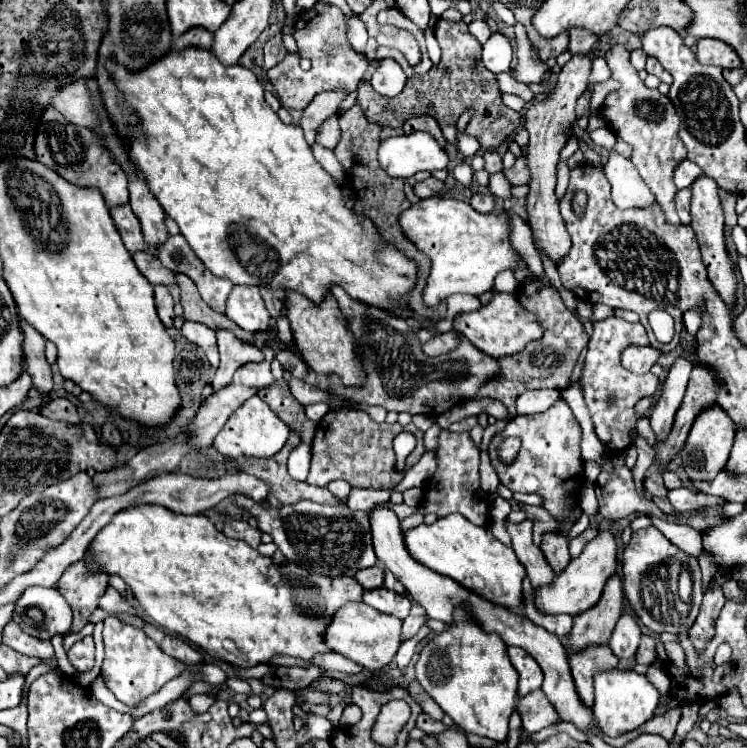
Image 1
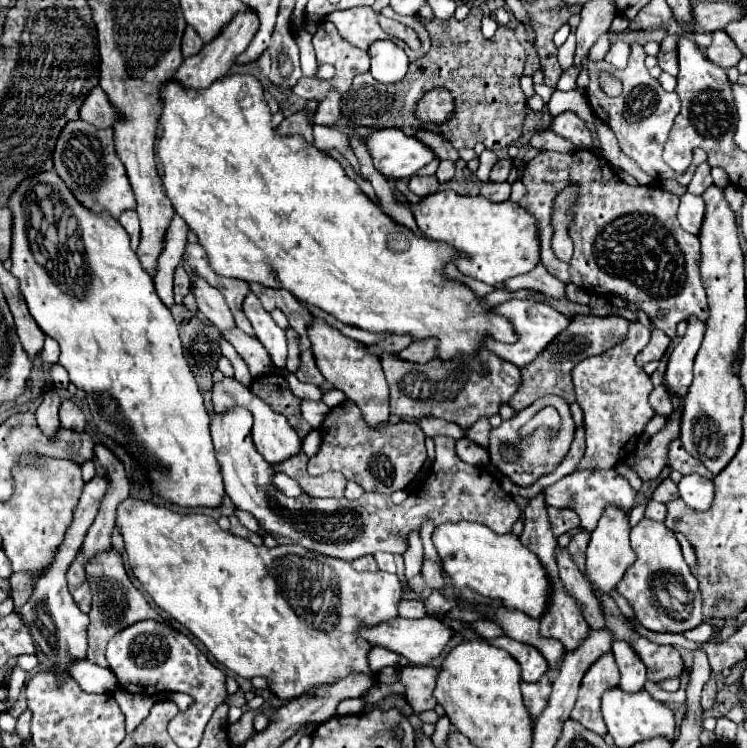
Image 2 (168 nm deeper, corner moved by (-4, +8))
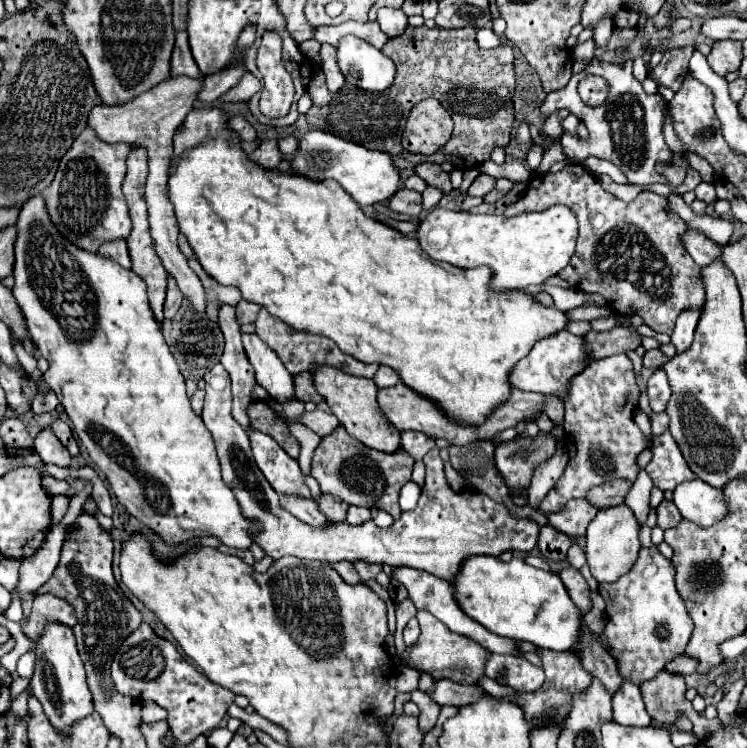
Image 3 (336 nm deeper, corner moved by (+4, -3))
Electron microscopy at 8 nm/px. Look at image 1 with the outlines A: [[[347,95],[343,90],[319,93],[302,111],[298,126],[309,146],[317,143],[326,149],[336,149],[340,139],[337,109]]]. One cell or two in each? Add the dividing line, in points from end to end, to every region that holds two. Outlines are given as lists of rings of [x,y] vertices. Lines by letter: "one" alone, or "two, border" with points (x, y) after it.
A: two, border (336, 114), (333, 113), (316, 129), (316, 142)

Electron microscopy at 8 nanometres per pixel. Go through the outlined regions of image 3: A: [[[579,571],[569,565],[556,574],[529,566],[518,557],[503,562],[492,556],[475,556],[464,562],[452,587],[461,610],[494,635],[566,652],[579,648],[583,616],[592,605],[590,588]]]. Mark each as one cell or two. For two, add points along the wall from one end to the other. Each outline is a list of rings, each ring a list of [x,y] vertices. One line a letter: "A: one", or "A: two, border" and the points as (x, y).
A: two, border (557, 575), (560, 577), (570, 599), (583, 613)

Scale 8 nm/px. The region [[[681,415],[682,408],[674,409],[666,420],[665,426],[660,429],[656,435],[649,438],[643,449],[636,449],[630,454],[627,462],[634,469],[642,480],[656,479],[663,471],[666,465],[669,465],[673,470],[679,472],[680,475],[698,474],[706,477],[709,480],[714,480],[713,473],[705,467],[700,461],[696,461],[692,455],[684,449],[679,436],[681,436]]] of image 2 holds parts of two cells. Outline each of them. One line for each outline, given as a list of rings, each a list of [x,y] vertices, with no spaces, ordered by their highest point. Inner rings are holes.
[[[682,408],[674,409],[665,426],[649,438],[643,449],[636,449],[627,462],[642,480],[656,479],[668,465],[669,447],[681,436]]]
[[[680,439],[673,441],[669,447],[668,465],[680,475],[698,474],[709,480],[714,480],[713,473],[700,461],[696,461],[692,455],[684,449]]]

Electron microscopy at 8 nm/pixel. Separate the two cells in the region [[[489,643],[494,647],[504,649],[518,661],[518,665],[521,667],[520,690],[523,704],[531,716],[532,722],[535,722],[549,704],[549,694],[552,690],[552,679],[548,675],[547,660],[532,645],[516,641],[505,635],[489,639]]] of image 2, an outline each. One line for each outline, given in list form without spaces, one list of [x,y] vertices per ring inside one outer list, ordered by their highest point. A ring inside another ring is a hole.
[[[505,635],[489,639],[489,643],[494,647],[504,649],[518,661],[518,665],[521,667],[522,682],[534,683],[540,680],[540,677],[548,675],[547,660],[532,645],[516,641]]]
[[[549,675],[540,677],[534,683],[521,682],[520,690],[522,694],[525,710],[531,716],[532,722],[540,717],[541,712],[549,704],[549,694],[552,690],[552,679]]]

